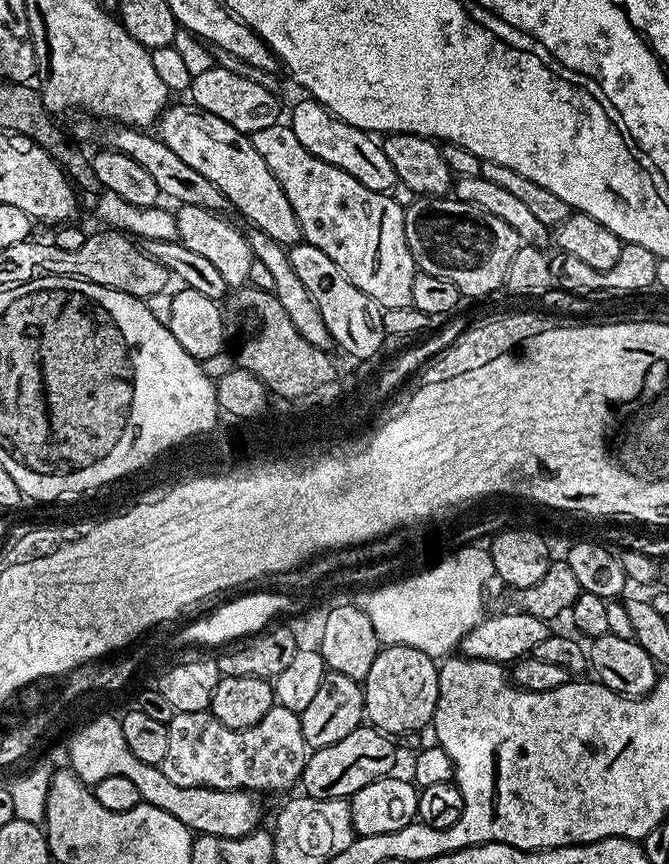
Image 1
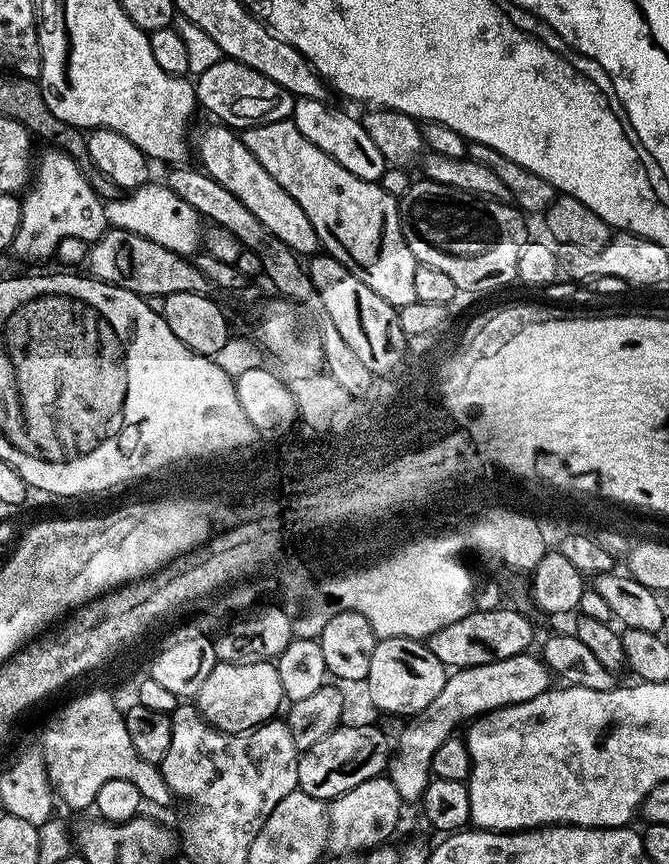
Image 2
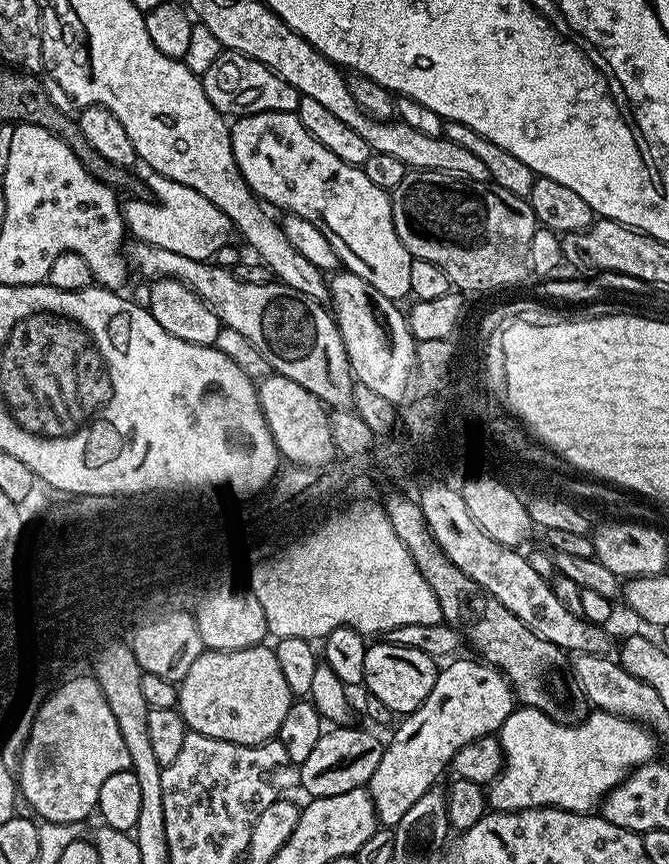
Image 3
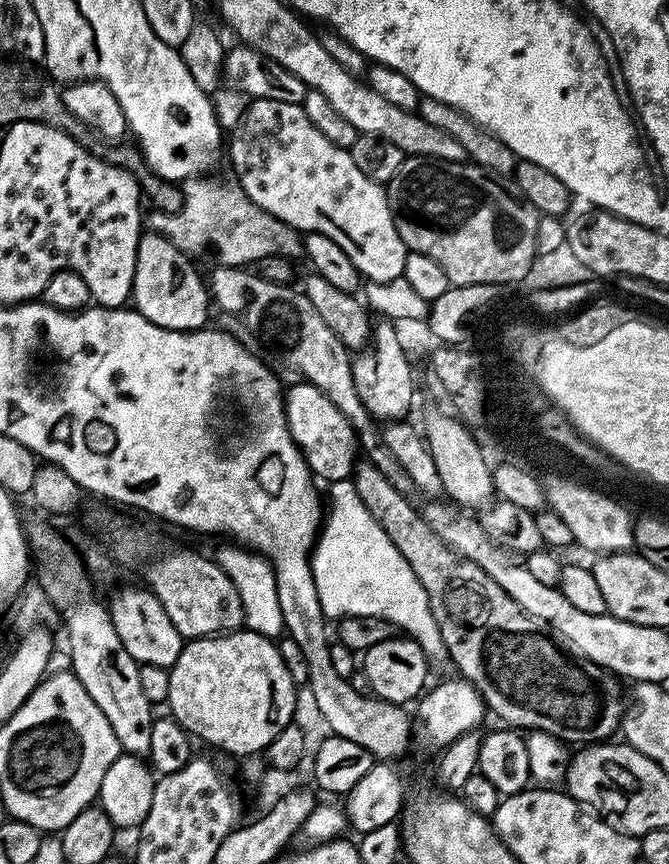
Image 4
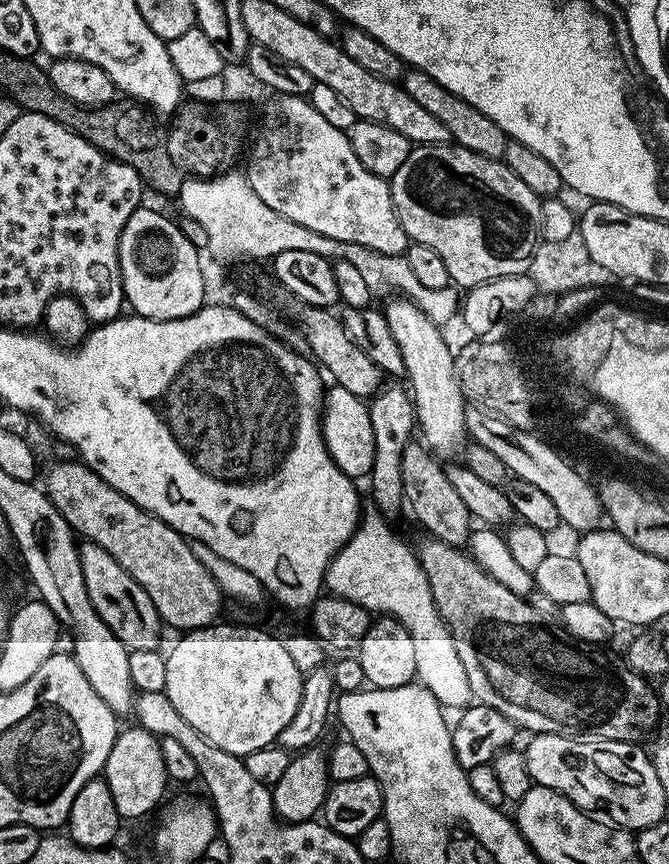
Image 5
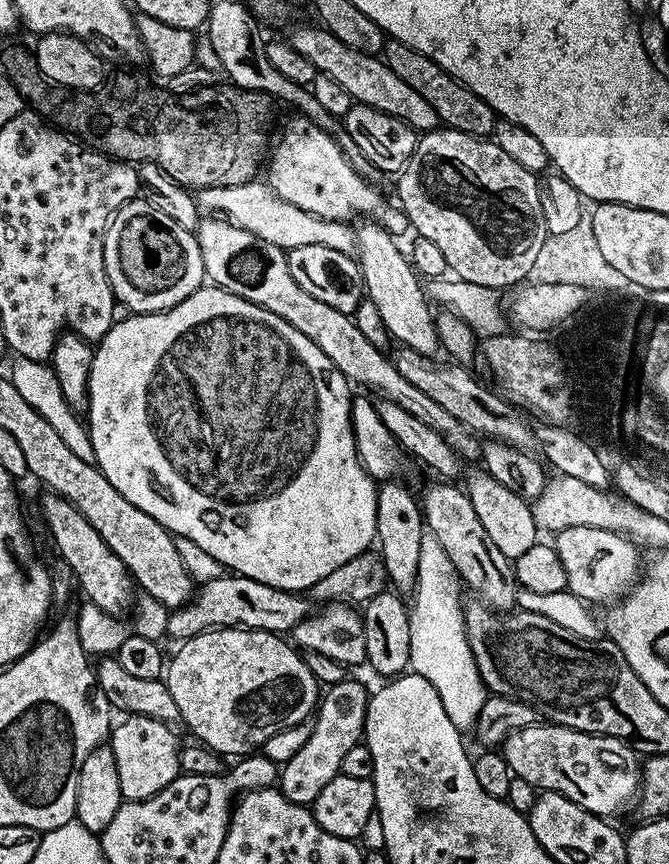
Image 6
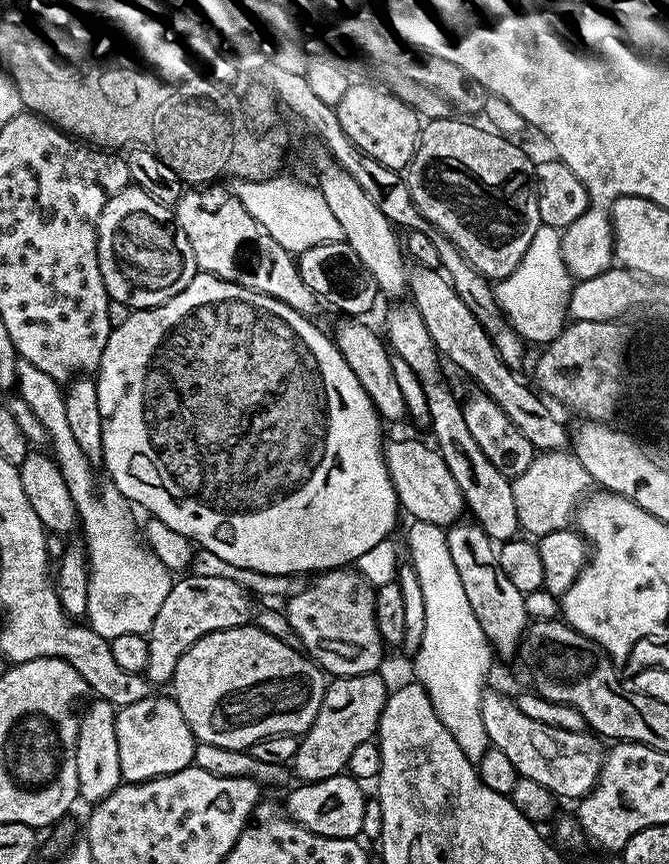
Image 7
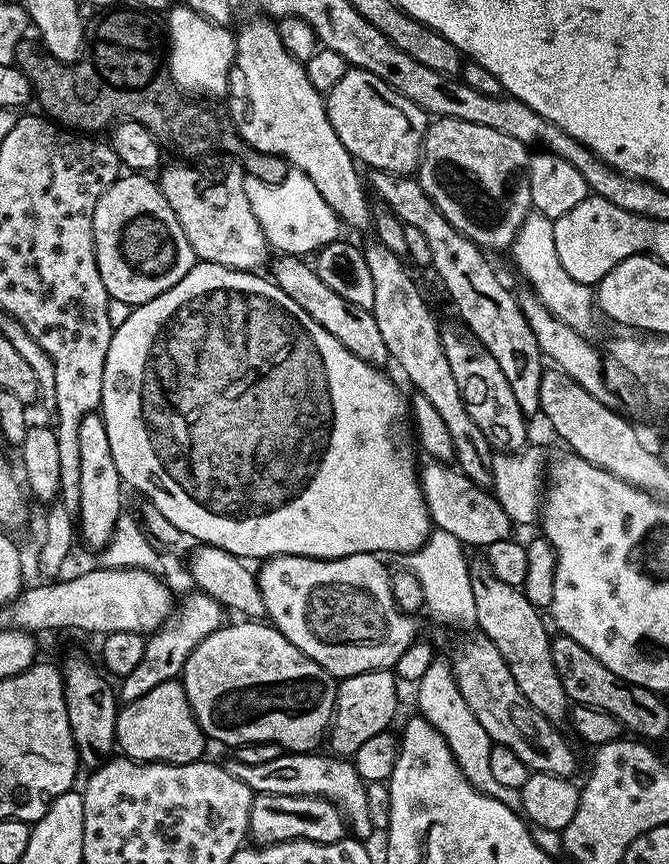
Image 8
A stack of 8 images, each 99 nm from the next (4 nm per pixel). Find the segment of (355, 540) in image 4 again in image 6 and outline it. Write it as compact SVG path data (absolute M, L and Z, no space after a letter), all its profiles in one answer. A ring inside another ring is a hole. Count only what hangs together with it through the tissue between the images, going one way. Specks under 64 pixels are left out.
M425 531L422 538L422 558L416 579L416 591L410 600L410 658L408 659L411 671L417 672L434 690L438 690L438 698L442 698L442 706L446 710L450 722L461 730L472 730L476 727L476 719L482 710L486 699L486 689L482 678L478 674L478 666L474 662L474 654L470 650L470 642L466 638L464 629L464 610L462 607L462 581L454 570L454 562L446 550L442 550L442 542L434 538L434 534Z

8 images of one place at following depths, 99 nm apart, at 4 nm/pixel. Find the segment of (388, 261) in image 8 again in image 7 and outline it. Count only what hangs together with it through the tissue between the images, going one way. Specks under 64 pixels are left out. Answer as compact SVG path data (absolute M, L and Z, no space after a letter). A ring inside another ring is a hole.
M415 306L407 307L392 308L385 314L383 331L386 333L386 342L391 351L400 356L421 380L429 407L430 434L433 436L431 439L442 454L444 464L450 466L450 474L454 474L454 482L458 482L462 490L470 516L472 512L471 519L494 542L513 539L521 531L521 526L514 502L512 480L503 476L494 466L494 462L490 462L490 458L482 454L482 446L478 446L474 434L470 434L470 429L466 427L461 397L456 397L451 386L440 380L442 356L426 330L422 314L418 314Z

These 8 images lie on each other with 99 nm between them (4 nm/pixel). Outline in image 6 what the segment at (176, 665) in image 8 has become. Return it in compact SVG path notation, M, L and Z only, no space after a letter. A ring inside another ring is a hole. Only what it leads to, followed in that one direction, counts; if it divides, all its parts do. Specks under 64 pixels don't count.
M225 574L199 585L192 599L169 615L167 635L183 642L214 628L250 628L254 632L288 634L308 619L313 608L307 595L271 588L254 582L254 578Z

